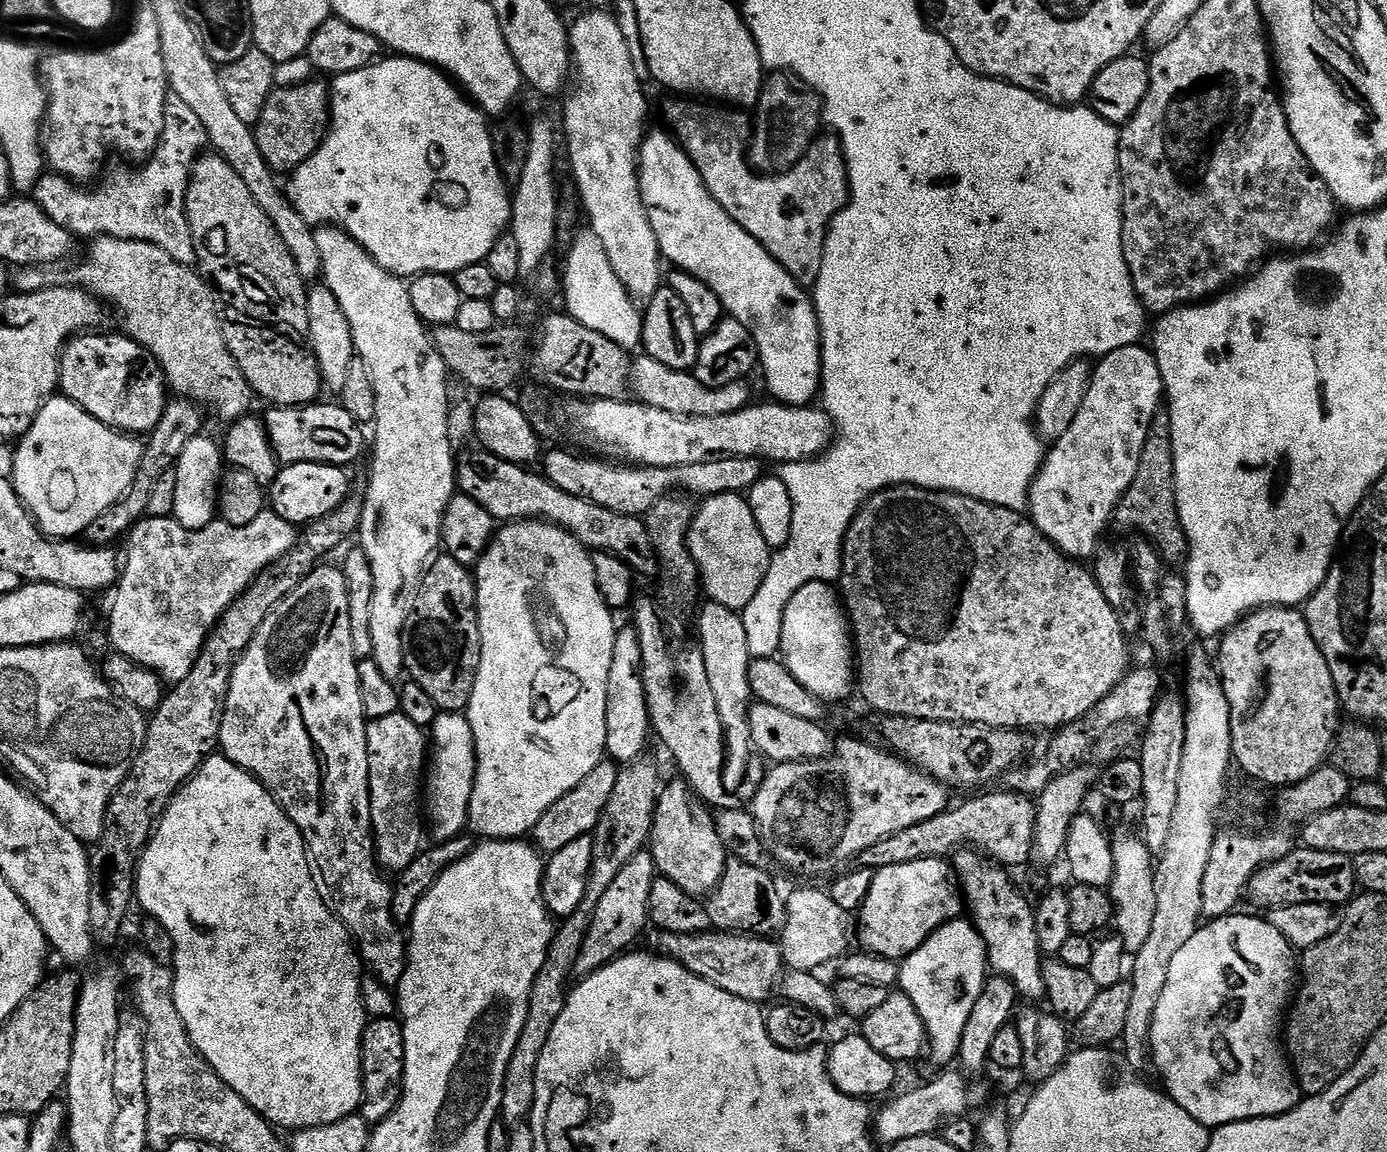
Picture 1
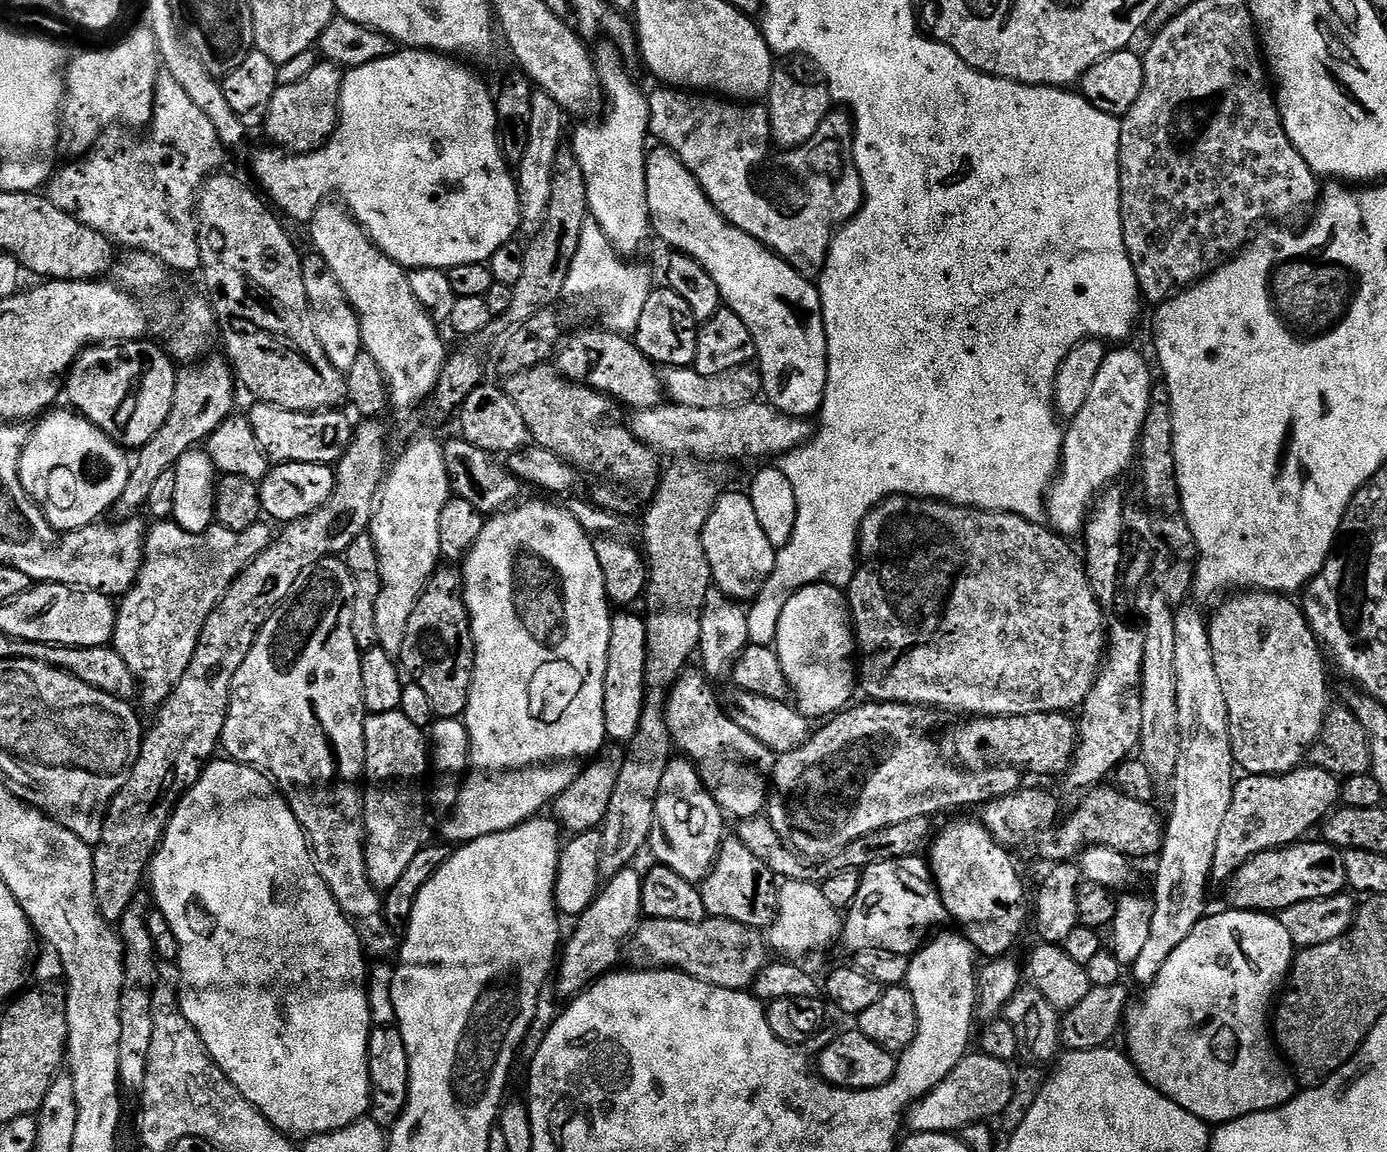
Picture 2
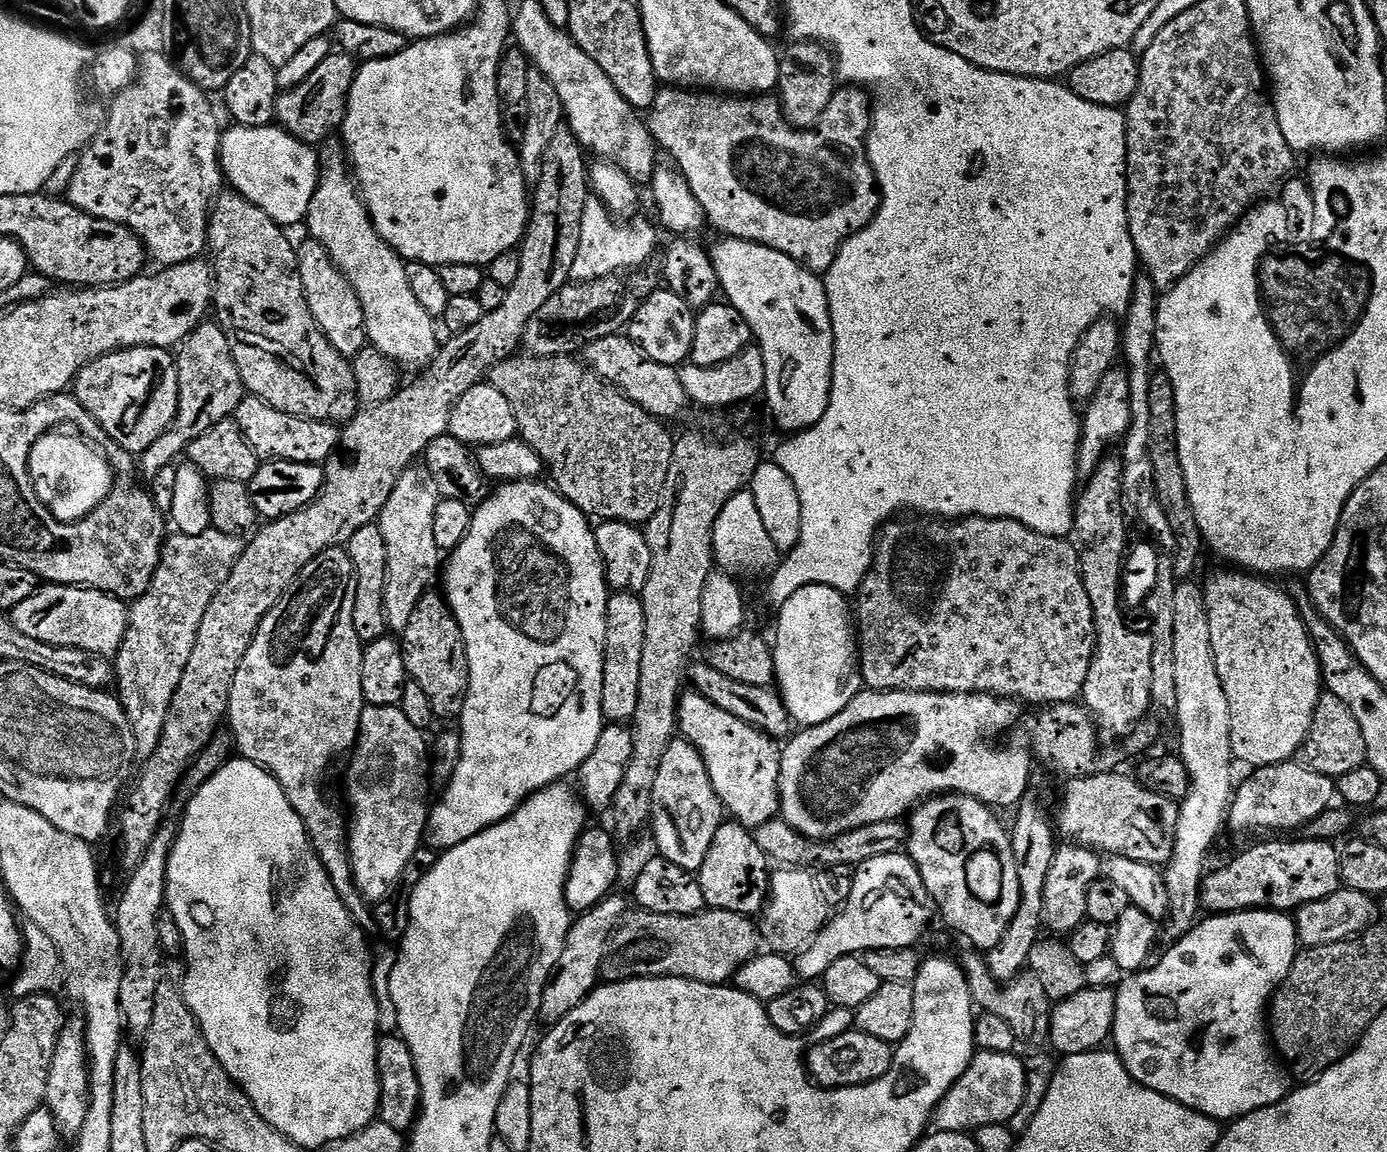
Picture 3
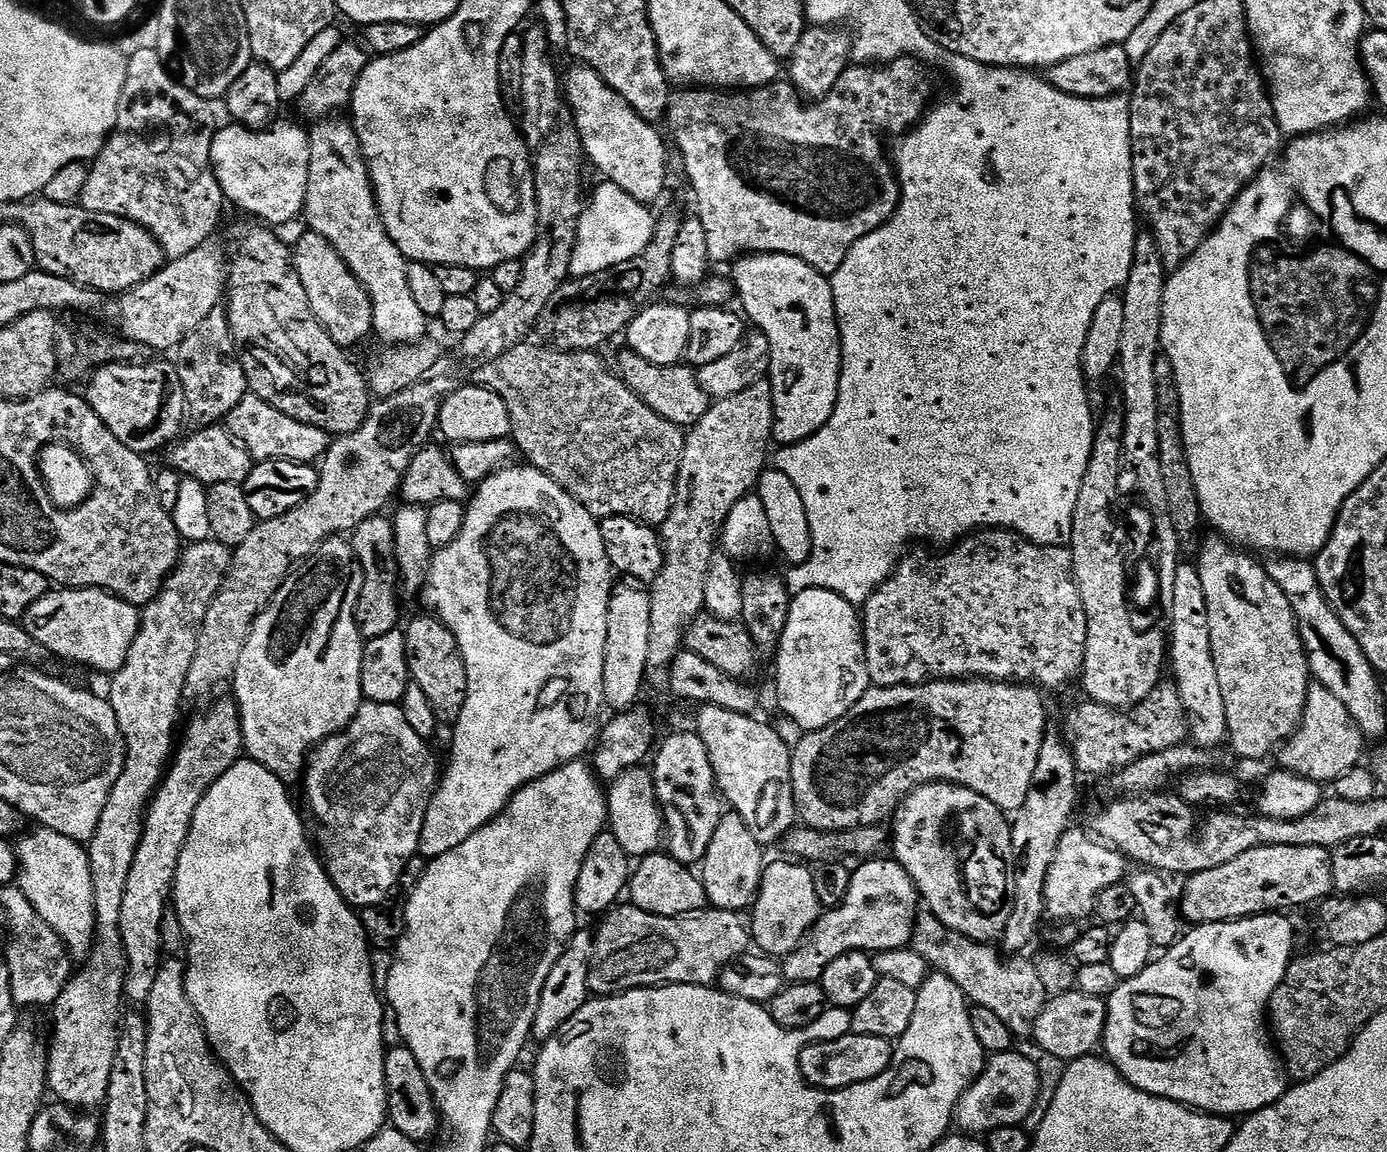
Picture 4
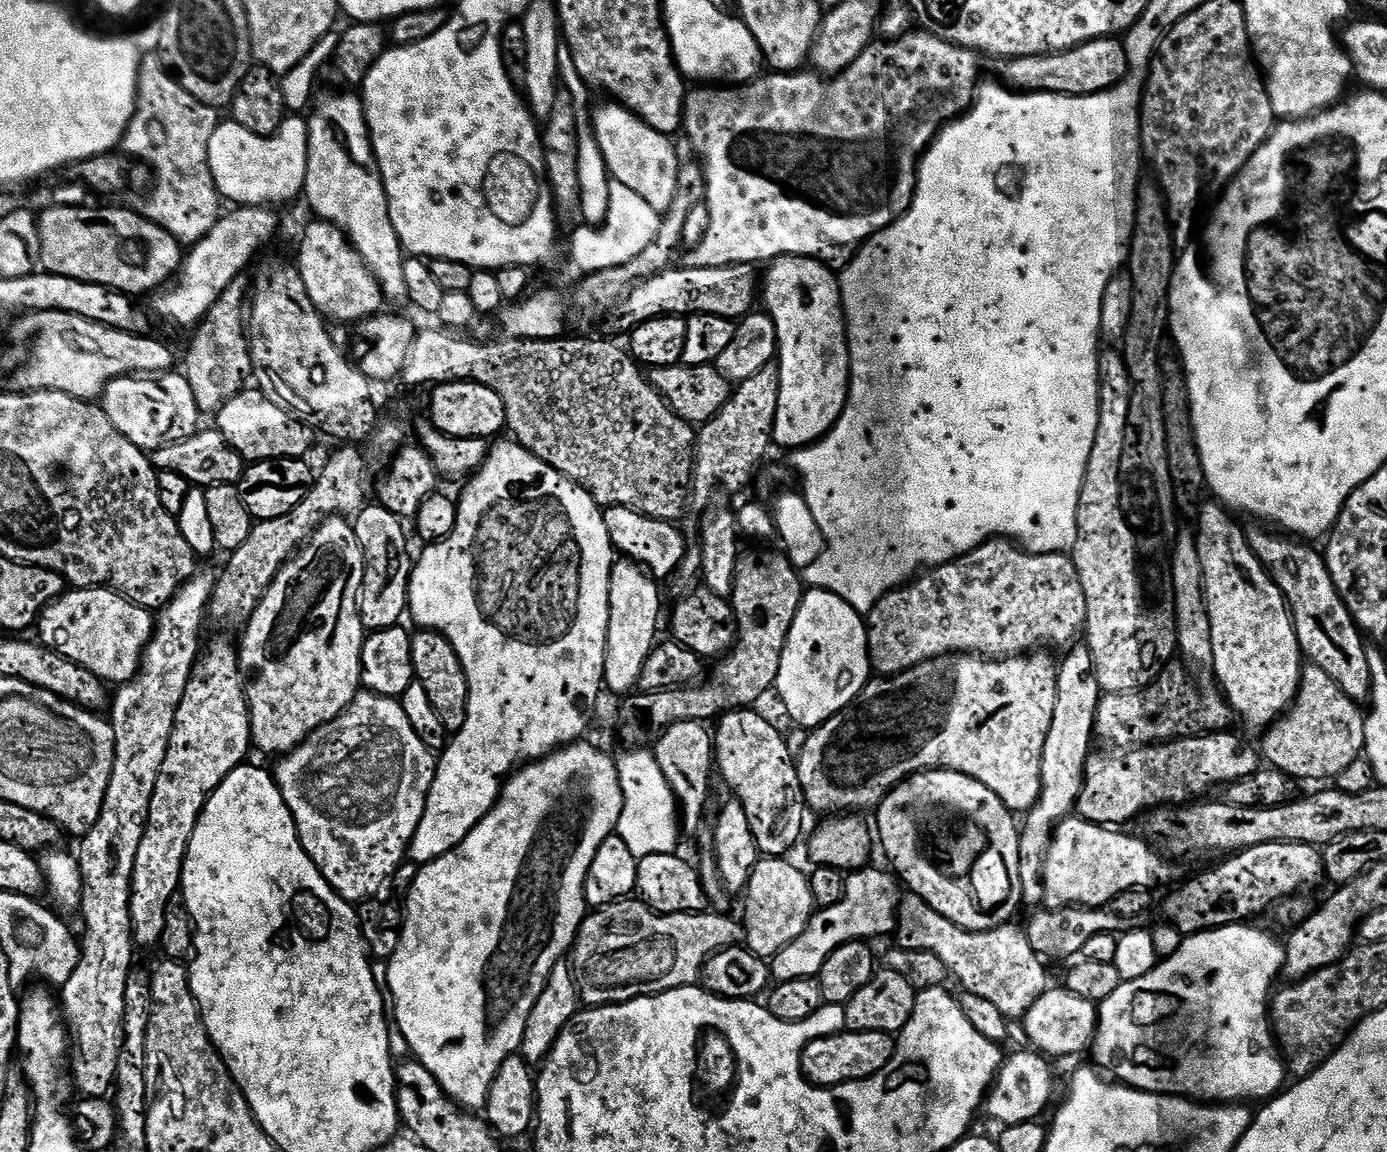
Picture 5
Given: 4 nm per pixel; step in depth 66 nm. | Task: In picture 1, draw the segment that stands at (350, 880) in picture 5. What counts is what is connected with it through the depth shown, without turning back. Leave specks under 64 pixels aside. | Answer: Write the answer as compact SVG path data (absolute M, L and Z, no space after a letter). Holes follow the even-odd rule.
M399 711L386 714L368 725L368 753L370 754L370 786L372 787L372 834L376 838L377 860L388 872L399 874L425 847L426 820L422 815L422 781L426 773L426 753L430 744L425 729L414 726L410 718Z

